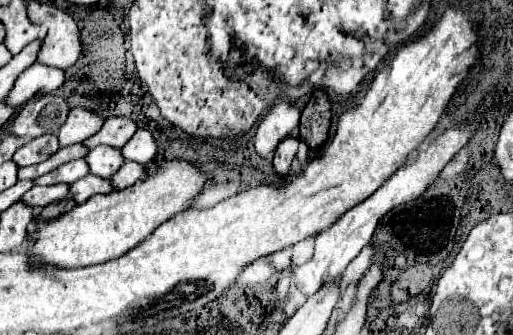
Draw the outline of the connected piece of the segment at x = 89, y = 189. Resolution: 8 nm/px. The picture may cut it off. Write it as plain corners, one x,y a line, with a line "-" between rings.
88,174
88,176
80,178
78,182
74,182
70,186
70,198
74,198
76,204
82,204
90,196
94,196
94,194
106,194
110,190
112,190
110,178
98,178
94,174

